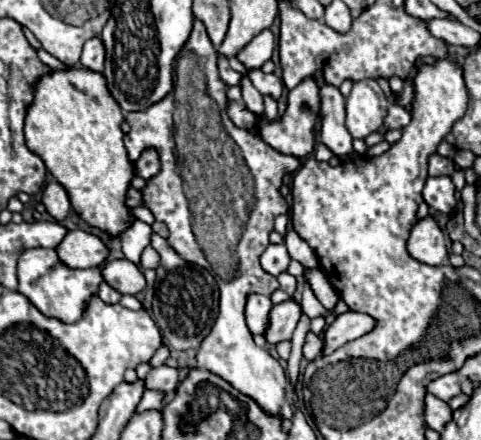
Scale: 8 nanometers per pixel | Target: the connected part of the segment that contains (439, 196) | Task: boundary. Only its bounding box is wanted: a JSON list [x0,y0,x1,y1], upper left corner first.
[424,177,456,213]

